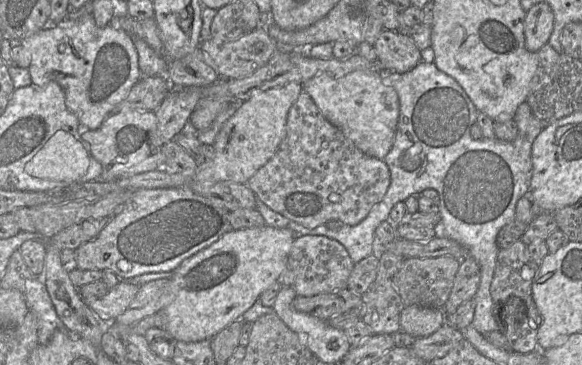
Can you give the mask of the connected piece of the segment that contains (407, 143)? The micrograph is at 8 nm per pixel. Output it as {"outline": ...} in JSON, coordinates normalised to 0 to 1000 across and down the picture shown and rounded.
{"outline":[[[723,167],[703,197],[692,203],[656,200],[656,211],[668,222],[668,233],[684,258],[687,312],[675,400],[658,438],[670,468],[670,507],[658,545],[639,567],[632,589],[608,619],[589,614],[579,627],[567,627],[560,614],[553,614],[541,625],[526,625],[469,578],[442,540],[440,573],[459,616],[473,625],[495,625],[503,636],[507,652],[521,644],[552,644],[581,660],[593,677],[610,723],[648,690],[644,630],[653,611],[668,603],[670,578],[680,556],[694,553],[706,534],[720,534],[730,518],[749,521],[756,540],[756,611],[763,622],[765,649],[790,668],[802,696],[801,704],[811,704],[825,732],[826,762],[814,811],[816,855],[809,890],[828,918],[854,907],[856,888],[847,863],[847,825],[842,805],[842,784],[859,682],[854,668],[854,644],[868,616],[885,603],[888,551],[909,526],[916,479],[914,397],[935,348],[918,318],[911,290],[900,279],[892,288],[881,323],[890,351],[885,384],[873,389],[832,375],[826,384],[814,384],[809,375],[808,353],[813,340],[820,337],[823,304],[787,225],[754,192],[746,173]]]}

